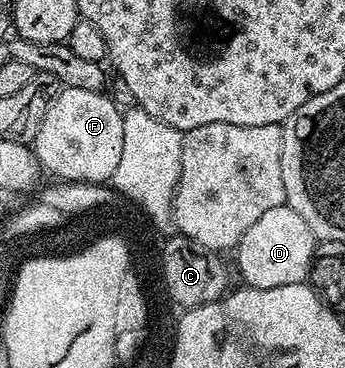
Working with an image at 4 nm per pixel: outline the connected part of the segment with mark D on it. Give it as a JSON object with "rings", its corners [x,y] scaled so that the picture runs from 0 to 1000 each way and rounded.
{"rings":[[[832,554],[788,563],[788,573],[774,573],[757,595],[742,595],[742,606],[730,606],[730,617],[719,617],[719,628],[707,628],[707,639],[690,652],[690,742],[730,785],[872,774],[896,755],[913,663],[910,630],[899,625],[893,606],[881,606],[881,595],[870,595],[870,584],[858,584],[858,573],[846,573]]]}

